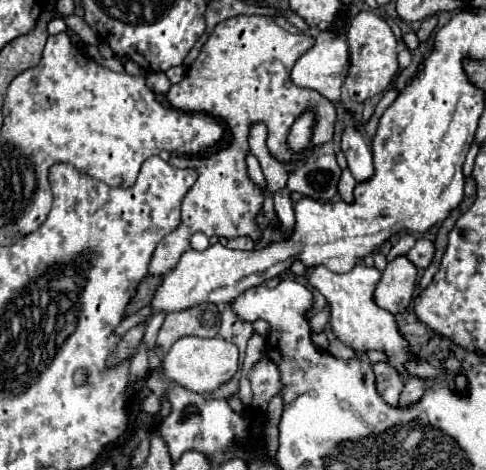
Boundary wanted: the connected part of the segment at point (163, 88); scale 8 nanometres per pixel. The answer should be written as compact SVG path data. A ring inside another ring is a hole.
M153 72L153 74L147 74L147 86L155 94L165 94L169 90L171 82L169 82L169 78L163 72Z

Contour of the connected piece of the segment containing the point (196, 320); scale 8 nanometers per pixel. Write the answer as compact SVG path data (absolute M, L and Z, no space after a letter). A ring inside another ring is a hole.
M199 304L183 312L171 312L165 316L165 322L157 338L157 356L163 360L173 342L183 336L201 336L213 338L219 334L219 310L215 304Z

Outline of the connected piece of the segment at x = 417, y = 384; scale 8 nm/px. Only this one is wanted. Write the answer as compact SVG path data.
M407 378L407 380L405 380L405 388L403 388L403 392L401 392L399 406L401 406L401 408L407 408L407 406L419 402L421 396L423 396L423 392L425 392L425 386L427 386L427 384L425 384L425 380L421 380L421 378Z

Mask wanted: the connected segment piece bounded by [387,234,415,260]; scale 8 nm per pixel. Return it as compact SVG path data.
M403 234L403 236L399 238L399 242L391 248L387 260L393 260L393 258L399 256L399 254L407 254L407 252L413 248L413 244L415 244L415 236L413 236L413 234Z

